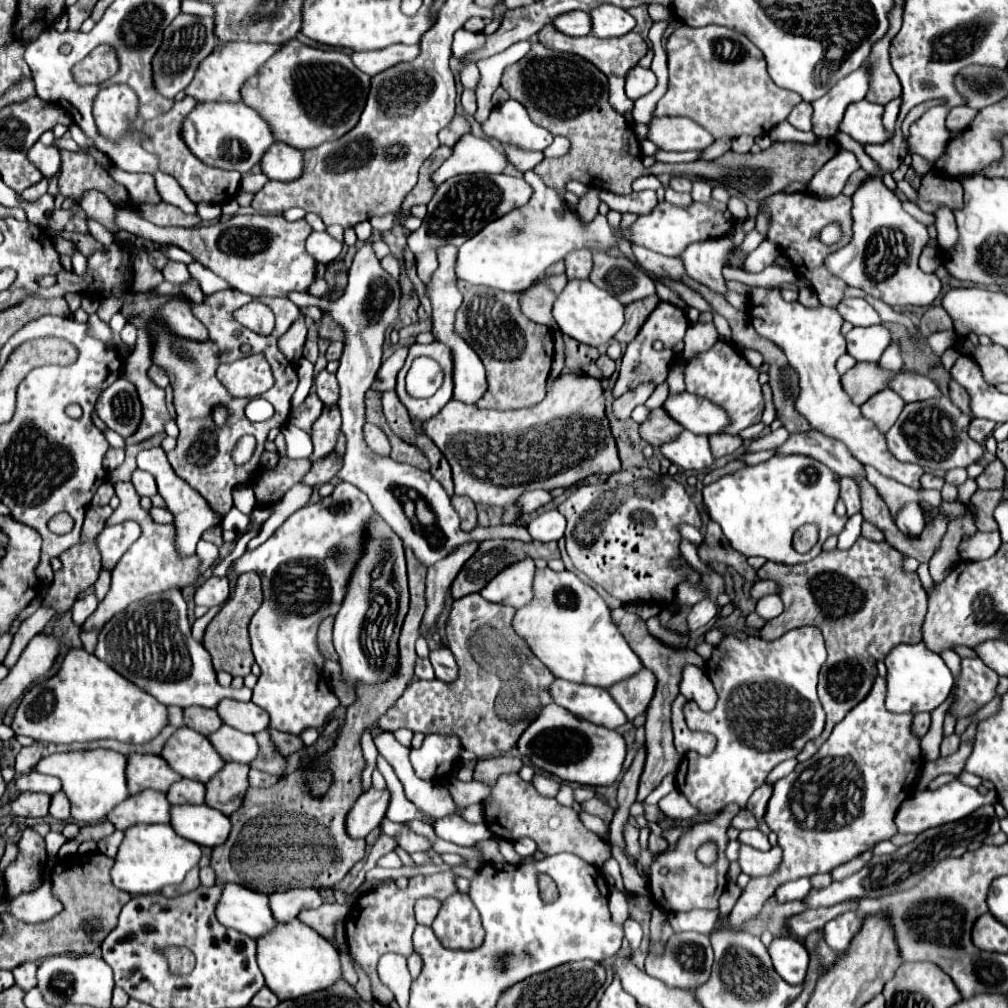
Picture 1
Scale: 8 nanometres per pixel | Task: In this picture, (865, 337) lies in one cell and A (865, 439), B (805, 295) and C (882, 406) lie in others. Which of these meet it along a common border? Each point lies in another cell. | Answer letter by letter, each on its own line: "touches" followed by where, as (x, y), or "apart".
A: touches (846, 345)
B: apart
C: apart

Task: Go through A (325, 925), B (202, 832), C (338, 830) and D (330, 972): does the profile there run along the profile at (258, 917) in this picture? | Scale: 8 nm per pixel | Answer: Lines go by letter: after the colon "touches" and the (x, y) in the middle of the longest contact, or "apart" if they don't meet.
A: apart
B: apart
C: touches (246, 888)
D: touches (267, 932)

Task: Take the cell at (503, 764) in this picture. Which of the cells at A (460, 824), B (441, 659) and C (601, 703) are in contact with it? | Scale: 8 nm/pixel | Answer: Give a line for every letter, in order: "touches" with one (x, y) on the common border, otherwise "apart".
A: apart
B: apart
C: apart

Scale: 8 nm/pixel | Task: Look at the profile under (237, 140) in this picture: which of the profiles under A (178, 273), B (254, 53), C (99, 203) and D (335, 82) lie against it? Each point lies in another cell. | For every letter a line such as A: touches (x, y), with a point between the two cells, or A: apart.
A: apart
B: touches (220, 101)
C: apart
D: touches (262, 118)

